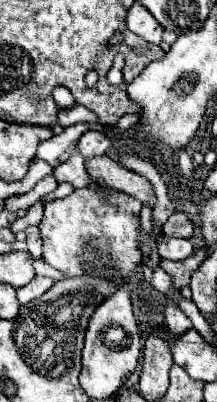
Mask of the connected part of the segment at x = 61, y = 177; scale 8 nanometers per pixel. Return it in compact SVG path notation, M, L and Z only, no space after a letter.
M75 151L65 163L55 167L53 175L55 175L55 179L59 183L71 183L75 189L83 189L83 187L91 187L91 189L95 190L103 189L85 171L85 167L83 167L83 155L79 155L79 151Z

